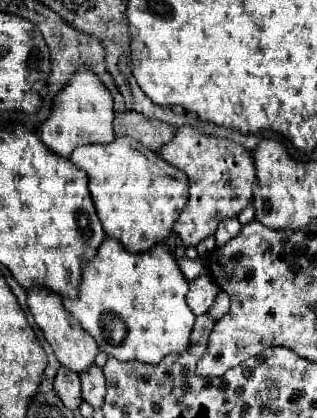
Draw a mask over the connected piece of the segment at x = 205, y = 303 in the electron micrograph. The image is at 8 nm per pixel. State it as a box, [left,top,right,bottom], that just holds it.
[186,274,218,316]

